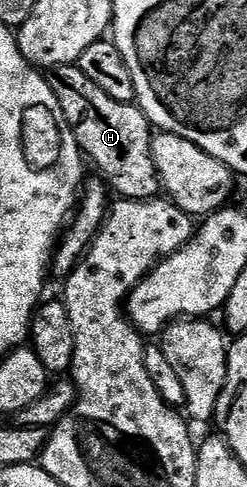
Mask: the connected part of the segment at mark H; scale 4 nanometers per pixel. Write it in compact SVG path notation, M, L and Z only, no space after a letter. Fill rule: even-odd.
M76 65L68 67L49 68L46 75L48 85L52 93L56 93L56 101L60 101L60 109L64 109L64 117L72 129L72 133L78 142L78 148L82 150L83 156L90 159L98 166L97 174L104 180L107 188L111 192L115 191L115 196L123 199L156 199L162 191L162 182L158 176L158 170L152 157L152 124L142 112L141 107L134 103L115 101L113 97L108 97L100 85L88 81L84 73Z

